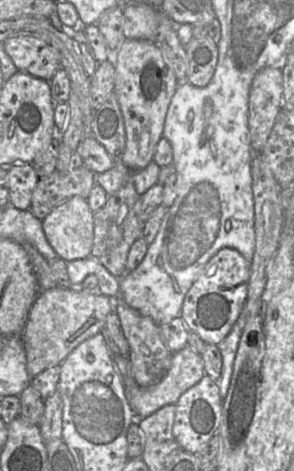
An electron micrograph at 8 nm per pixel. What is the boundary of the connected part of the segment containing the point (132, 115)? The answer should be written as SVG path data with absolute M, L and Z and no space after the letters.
M126 39L123 42L116 56L114 93L124 119L126 146L122 163L128 171L140 171L153 160L177 85L173 70L164 62L154 40Z

